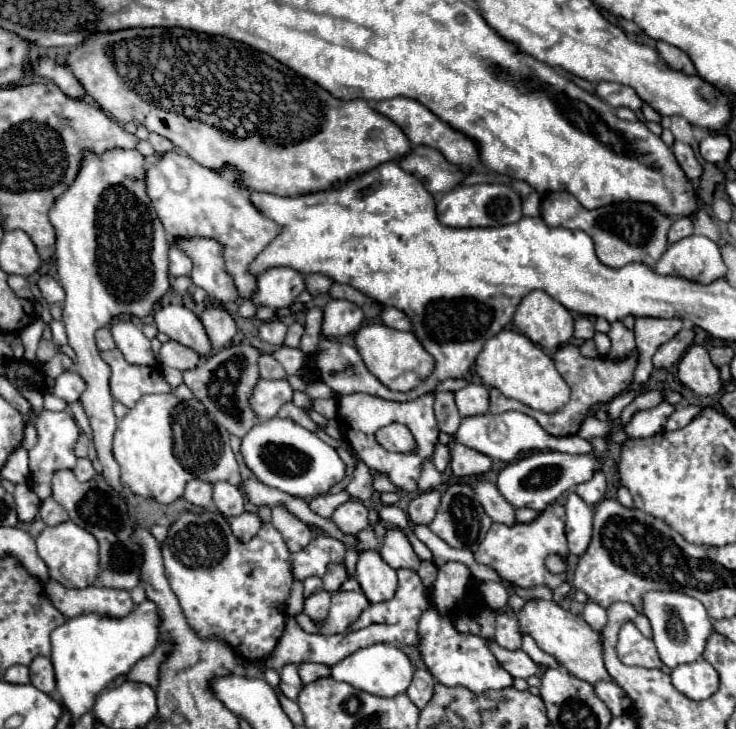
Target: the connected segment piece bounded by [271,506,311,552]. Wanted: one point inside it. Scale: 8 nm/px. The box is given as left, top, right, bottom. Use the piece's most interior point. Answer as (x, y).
(297, 535)

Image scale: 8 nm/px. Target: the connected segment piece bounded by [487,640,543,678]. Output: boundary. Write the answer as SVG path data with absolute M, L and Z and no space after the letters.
M489 640L487 642L489 650L493 652L493 656L497 658L497 662L513 676L513 678L529 678L529 676L543 676L541 668L531 662L531 658L523 652L523 650L503 650L495 640Z

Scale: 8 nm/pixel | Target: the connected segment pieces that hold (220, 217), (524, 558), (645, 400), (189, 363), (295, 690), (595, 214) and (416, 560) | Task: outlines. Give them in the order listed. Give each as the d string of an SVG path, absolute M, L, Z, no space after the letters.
M167 152L157 162L147 166L145 182L151 204L155 206L167 236L219 238L219 242L223 242L225 246L227 270L235 274L239 296L251 298L251 290L255 290L257 276L253 276L247 266L271 242L271 238L279 234L279 226L275 226L275 222L271 222L269 218L263 218L263 214L259 214L255 206L251 206L251 192L239 184L239 172L233 168L213 172L199 166L193 158L185 154Z
M557 502L549 504L529 524L515 524L515 526L493 524L491 530L487 532L485 540L481 542L481 546L475 552L475 562L491 566L501 576L501 580L511 582L515 586L533 588L533 586L545 584L551 590L555 590L559 584L563 584L567 580L567 574L565 572L551 574L545 568L545 560L551 554L557 554L563 560L567 560L567 538L565 538L563 526L565 526L565 510Z
M649 390L649 392L643 392L639 394L621 414L621 422L627 422L627 418L631 418L631 414L639 412L639 410L649 410L649 408L655 408L657 404L663 402L663 396L659 390Z
M169 340L161 346L159 356L161 356L163 366L171 366L171 368L177 368L177 370L195 368L201 360L201 356L195 350L183 346L179 342L173 342L173 340Z
M283 666L283 670L279 672L281 680L279 680L279 692L283 696L299 696L301 692L301 678L297 672L297 666Z
M551 192L541 198L541 216L549 226L587 232L595 242L597 258L611 268L621 268L631 262L643 262L653 268L669 246L667 232L671 226L671 218L659 214L659 210L655 210L653 206L641 202L623 202L597 210L587 210L577 202L575 196L567 192Z
M397 528L387 530L387 536L379 544L379 554L395 570L397 568L409 568L409 570L417 572L417 568L421 564L421 558L415 554L407 536Z

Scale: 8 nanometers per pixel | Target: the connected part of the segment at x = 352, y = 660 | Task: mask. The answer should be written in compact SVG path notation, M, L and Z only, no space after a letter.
M373 644L373 646L353 652L351 656L347 656L341 662L337 662L335 666L331 666L331 678L335 678L337 682L347 682L347 684L355 686L357 690L369 692L373 696L391 698L391 696L403 694L407 690L407 686L411 684L411 678L413 678L413 666L411 666L409 658L397 646Z

